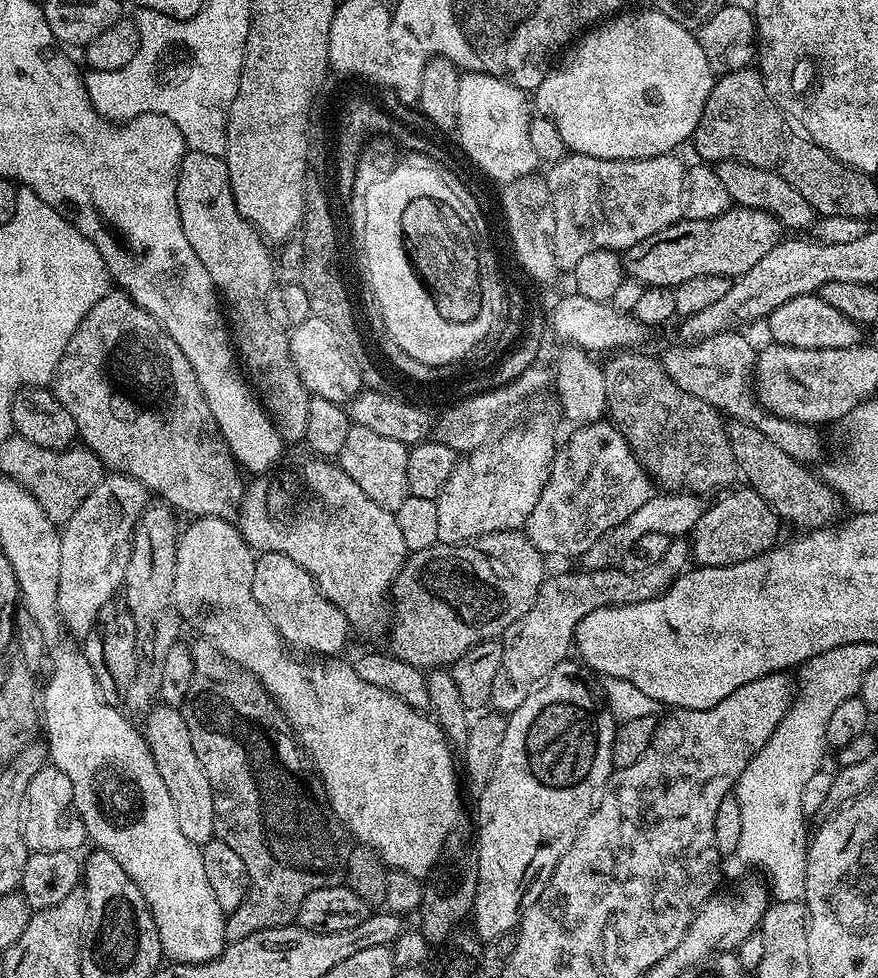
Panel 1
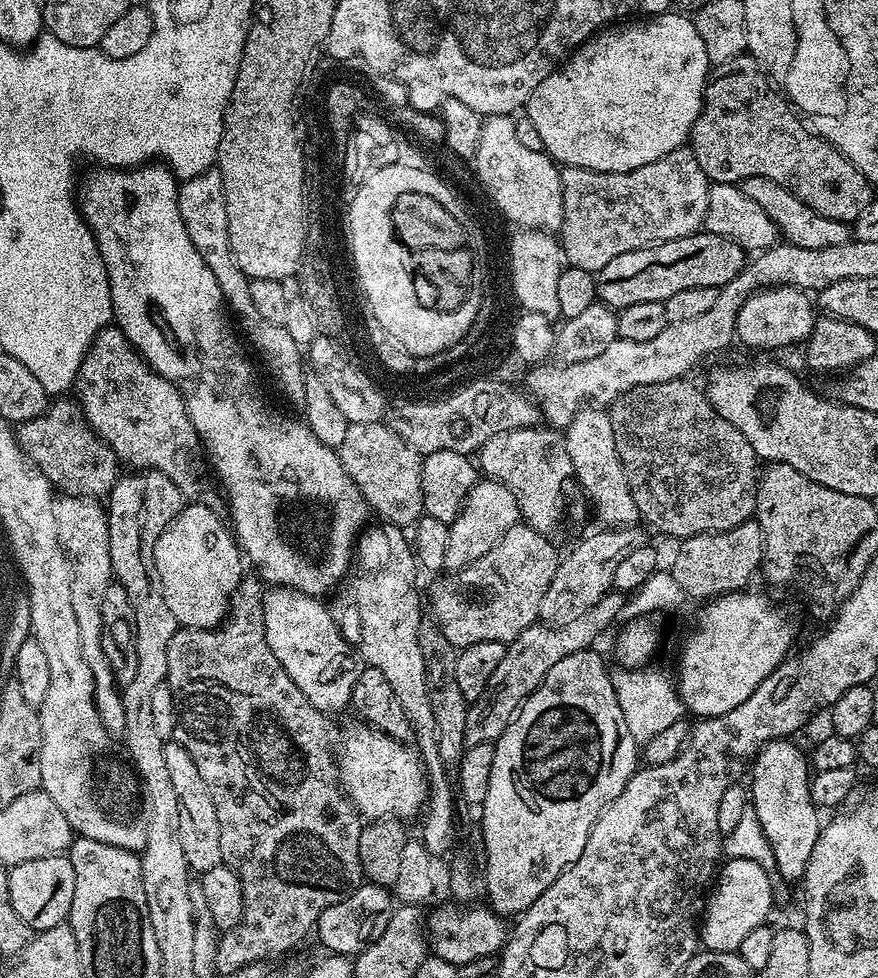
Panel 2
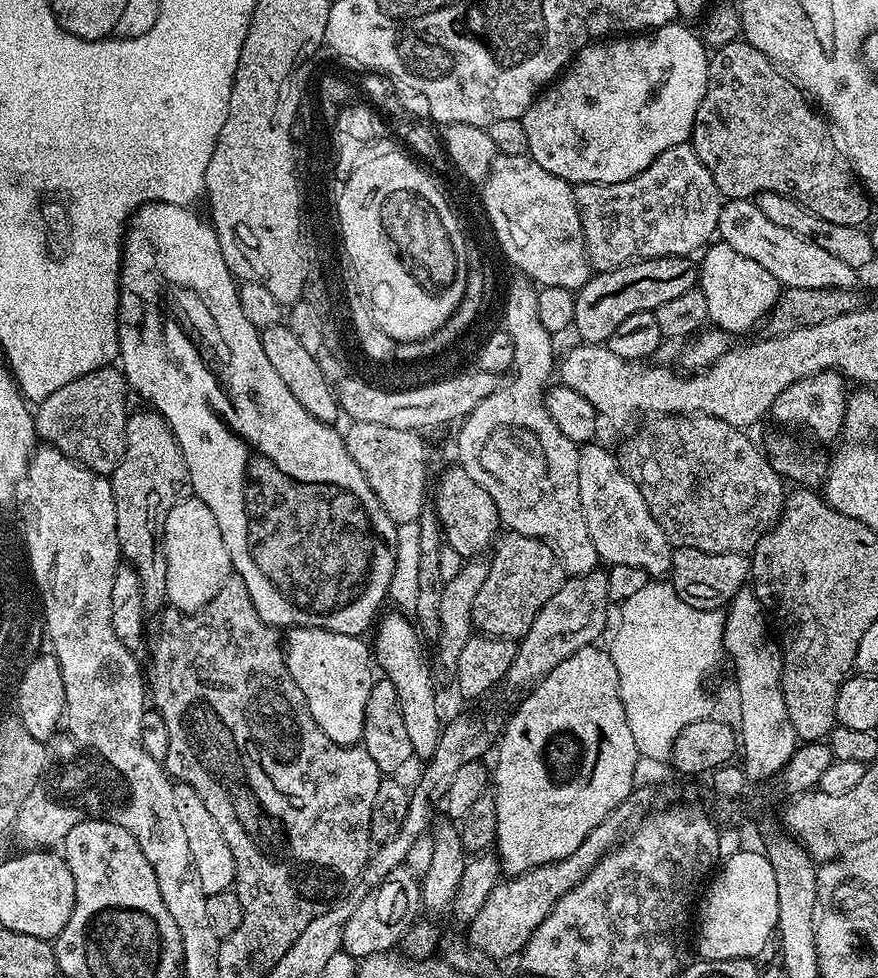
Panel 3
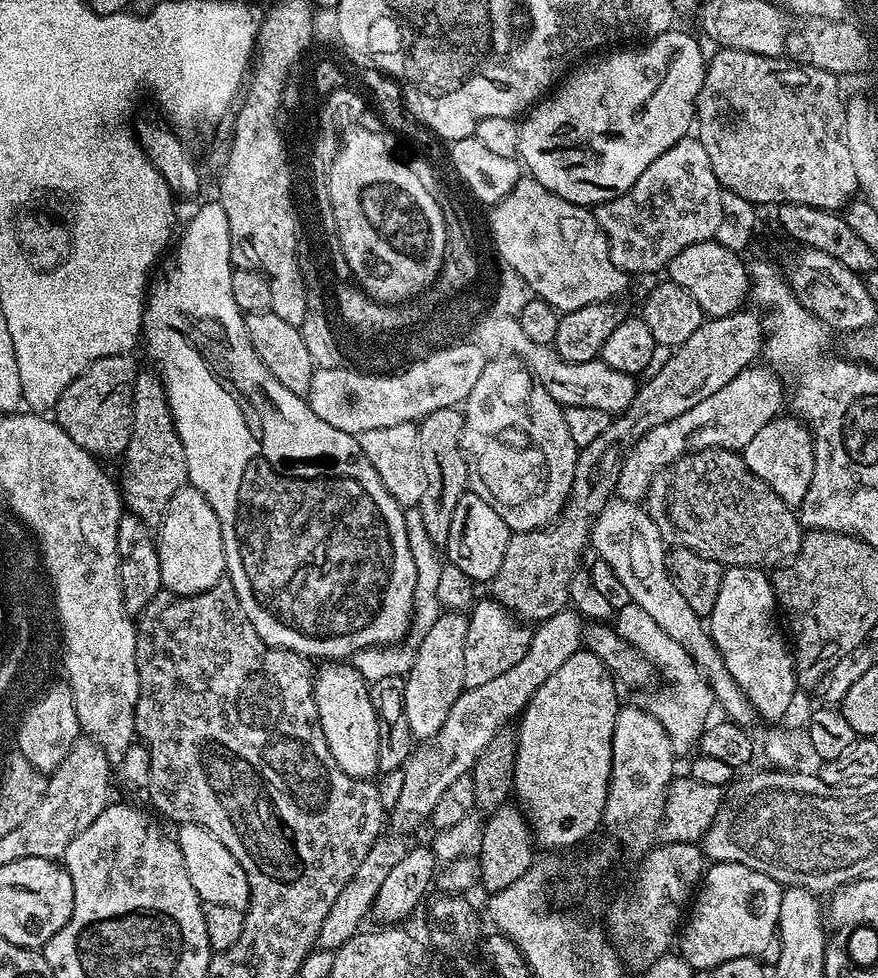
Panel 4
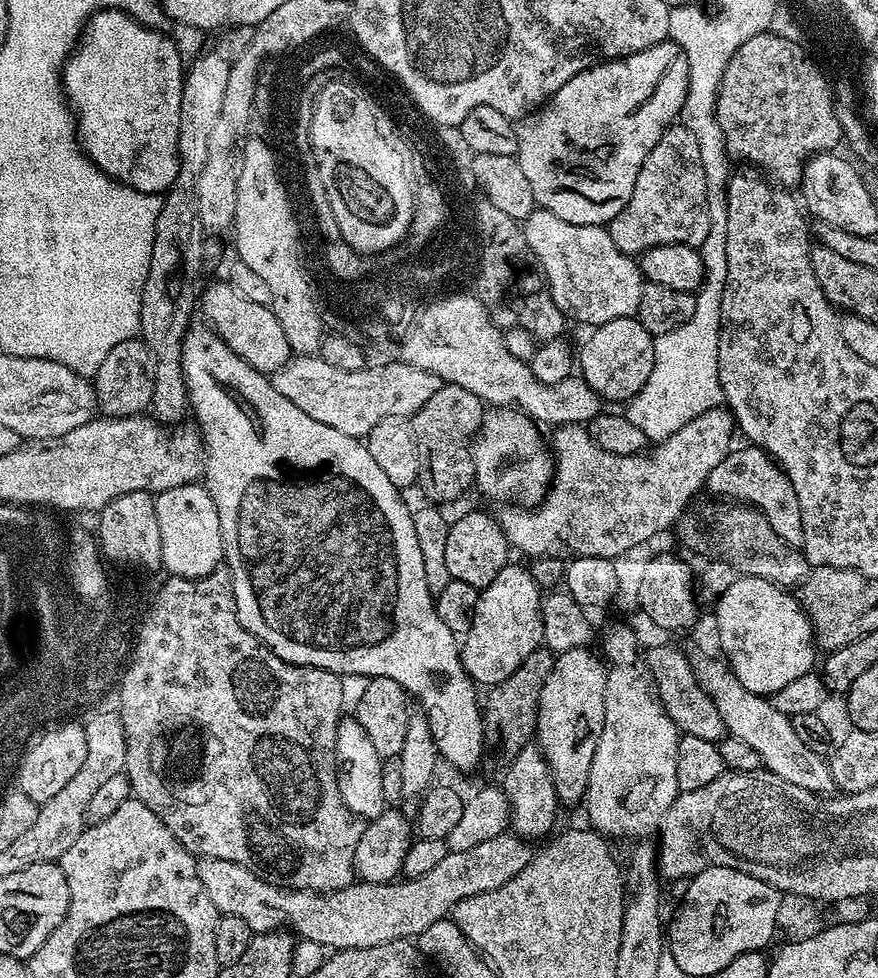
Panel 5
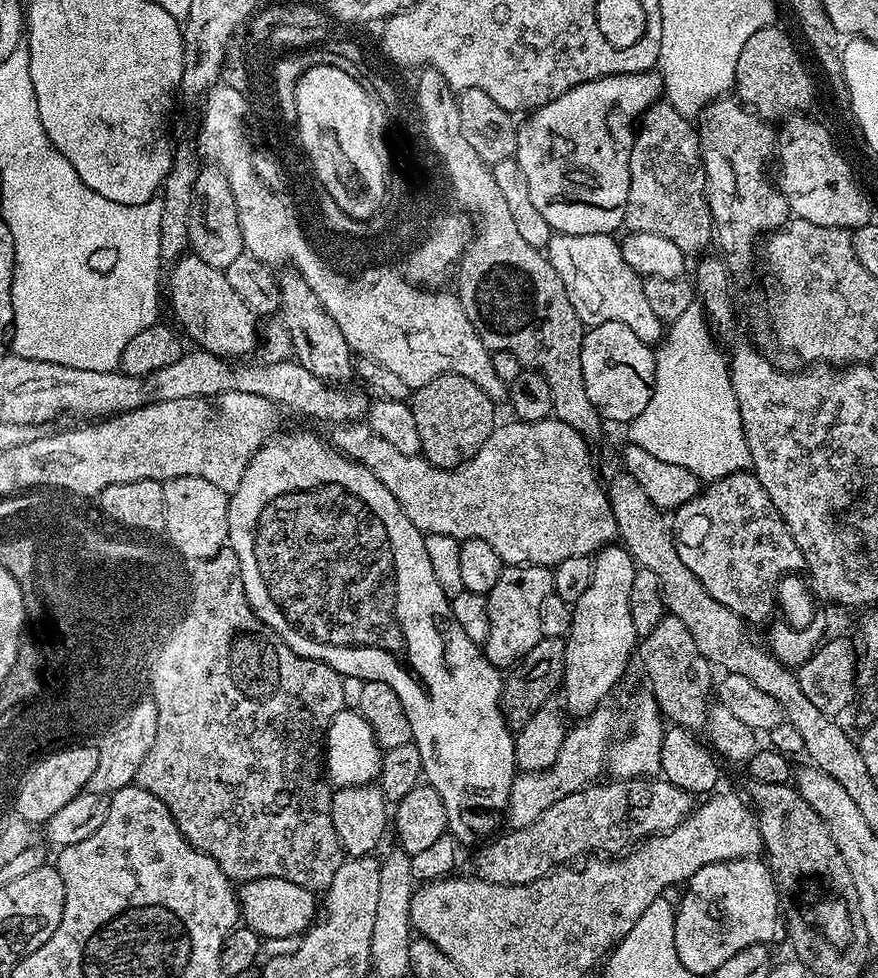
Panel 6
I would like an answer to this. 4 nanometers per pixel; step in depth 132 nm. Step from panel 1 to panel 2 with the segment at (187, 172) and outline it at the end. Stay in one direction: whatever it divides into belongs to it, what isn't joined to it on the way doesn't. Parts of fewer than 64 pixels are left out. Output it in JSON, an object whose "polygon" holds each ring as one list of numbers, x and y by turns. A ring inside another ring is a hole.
{"polygon":[[202,170,194,178,183,181,179,185,178,214,182,214,182,226,186,226,186,234,190,234,190,242,194,242,194,250,202,254,202,262,210,266,210,274,218,278,218,286,224,295,227,311,240,319,239,331,244,331,243,339,252,343,254,351,260,355,266,371,272,375,280,392,296,406,303,405,306,398,306,356,301,345,296,344,283,324,266,322,262,314,258,314,254,302,250,299,250,280,234,262,234,254,230,250,230,234,226,222,226,194,222,186,222,174,219,170]]}

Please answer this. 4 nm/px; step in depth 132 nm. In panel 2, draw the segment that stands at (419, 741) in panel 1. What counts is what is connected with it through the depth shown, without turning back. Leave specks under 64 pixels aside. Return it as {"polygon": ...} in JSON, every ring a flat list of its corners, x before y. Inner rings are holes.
{"polygon":[[185,503,184,509,174,517,170,526,166,526,154,546,154,562,158,566,158,578,162,578,162,594,179,627,218,627,228,615,234,590,245,575,242,549,229,525,225,521,223,524,220,518,220,512,201,504],[356,722,353,728,345,730,341,740,339,737,338,767,340,787,347,793,348,799,355,805,361,817,368,820,381,820,389,815,401,822,408,822,411,816,421,815,423,806,428,800,428,776,424,772,424,763,420,760,420,753,411,743,387,736,367,722]]}

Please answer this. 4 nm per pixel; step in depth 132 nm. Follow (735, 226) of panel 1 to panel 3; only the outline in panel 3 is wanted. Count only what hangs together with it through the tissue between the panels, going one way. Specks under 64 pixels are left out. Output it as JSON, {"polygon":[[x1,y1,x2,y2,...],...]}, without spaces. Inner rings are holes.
{"polygon":[[655,256,652,260,639,259,609,272,596,272,589,275,588,281,575,293,574,332,585,344,603,345,626,318,655,312,662,302,686,294,686,290,697,287,697,284,697,261,686,256]]}

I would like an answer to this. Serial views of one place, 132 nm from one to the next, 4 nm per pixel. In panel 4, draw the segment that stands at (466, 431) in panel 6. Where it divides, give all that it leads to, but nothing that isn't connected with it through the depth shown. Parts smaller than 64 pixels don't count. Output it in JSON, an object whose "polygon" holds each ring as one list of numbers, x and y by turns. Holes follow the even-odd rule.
{"polygon":[[459,407,434,410,434,414,424,417,418,424,418,451,422,454,422,471,426,474,426,486,418,505,422,523,430,533,430,542,438,546,448,543,450,522,454,522,454,510,458,498,469,491,468,467,460,449,460,435,464,425,464,414]]}

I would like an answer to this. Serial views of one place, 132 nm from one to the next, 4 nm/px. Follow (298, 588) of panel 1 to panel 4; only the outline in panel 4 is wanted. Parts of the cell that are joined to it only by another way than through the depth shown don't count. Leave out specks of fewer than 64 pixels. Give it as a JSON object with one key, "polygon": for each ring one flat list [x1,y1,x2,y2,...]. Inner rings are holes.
{"polygon":[[328,662,314,676,314,702,318,706,318,718,322,726,322,734,326,738,326,746,330,746,330,754,334,754,334,762,342,766,346,774,355,780,371,781,380,772,378,766,378,718,372,705,370,684,362,674,348,662]]}

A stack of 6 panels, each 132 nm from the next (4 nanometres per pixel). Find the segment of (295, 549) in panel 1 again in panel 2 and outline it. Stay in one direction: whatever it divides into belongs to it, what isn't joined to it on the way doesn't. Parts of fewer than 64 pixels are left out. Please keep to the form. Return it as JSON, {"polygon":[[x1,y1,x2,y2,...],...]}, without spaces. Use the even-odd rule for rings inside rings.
{"polygon":[[387,522,374,524,360,533,354,549,354,574,349,575,339,591,331,597,330,611,346,642,355,648,357,656,367,667,377,668,386,674,390,686,394,686,398,702,402,702,402,710,406,710,414,747,420,753,424,772,428,776,428,800,422,809,418,836,433,858,447,857,454,848,452,819,456,816,457,801,454,799,454,784,449,769,445,768,438,754,438,726,434,723,426,662,422,662,422,646,418,642,422,596,416,593,416,554,409,537,408,540,404,537,403,527]]}

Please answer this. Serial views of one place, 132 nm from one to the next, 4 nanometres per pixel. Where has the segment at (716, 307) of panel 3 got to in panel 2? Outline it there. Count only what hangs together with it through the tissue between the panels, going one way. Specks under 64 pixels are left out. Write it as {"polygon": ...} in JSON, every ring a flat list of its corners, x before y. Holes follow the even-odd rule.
{"polygon":[[781,284,779,288,761,288,745,298,738,310,736,319,736,340,744,343,748,348,786,348,790,344,803,345,816,325,818,316,814,311,814,304,808,301,809,293,803,288,791,288]]}

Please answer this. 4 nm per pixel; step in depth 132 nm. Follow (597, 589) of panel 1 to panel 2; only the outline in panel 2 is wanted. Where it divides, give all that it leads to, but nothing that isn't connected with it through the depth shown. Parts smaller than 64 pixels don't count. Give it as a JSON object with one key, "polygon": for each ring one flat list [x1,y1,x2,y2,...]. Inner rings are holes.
{"polygon":[[610,591,600,599,590,610,570,622,553,626,537,622,522,630,518,638,514,638,504,650,502,662,490,677,486,690,478,699,471,701,466,714,466,745,490,744,500,739,500,736,510,726,522,705,528,700,528,695,536,688,566,658,566,654,574,654,583,648,592,648,600,632,604,632,616,619,621,619,626,596,623,592]]}

